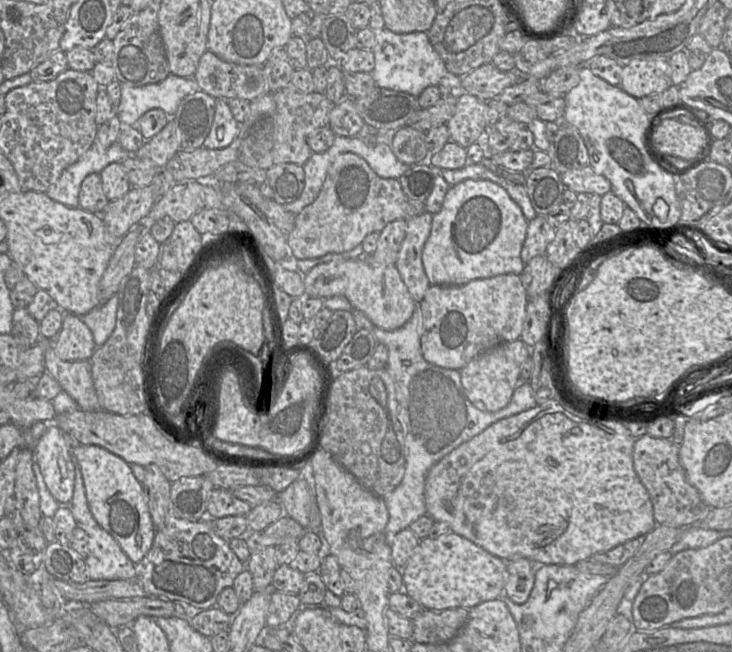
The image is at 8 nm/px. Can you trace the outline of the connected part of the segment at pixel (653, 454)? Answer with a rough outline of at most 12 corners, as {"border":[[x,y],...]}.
{"border":[[645,434],[633,464],[657,524],[687,528],[712,510],[679,445]]}

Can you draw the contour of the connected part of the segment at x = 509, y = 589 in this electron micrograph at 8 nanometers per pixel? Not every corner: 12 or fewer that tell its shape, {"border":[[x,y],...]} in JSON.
{"border":[[507,561],[504,594],[525,603],[534,587],[537,561]]}

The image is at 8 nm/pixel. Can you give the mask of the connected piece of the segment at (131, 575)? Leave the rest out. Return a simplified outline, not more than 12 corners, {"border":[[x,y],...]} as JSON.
{"border":[[76,460],[66,507],[88,535],[89,580],[135,580],[135,564],[90,512]]}

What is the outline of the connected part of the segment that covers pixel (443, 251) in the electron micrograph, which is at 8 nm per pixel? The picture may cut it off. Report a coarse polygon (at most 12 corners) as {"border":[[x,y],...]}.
{"border":[[488,180],[451,186],[422,264],[431,285],[520,275],[528,220]]}

